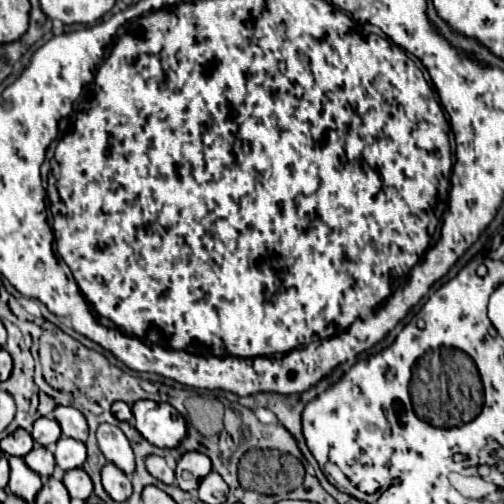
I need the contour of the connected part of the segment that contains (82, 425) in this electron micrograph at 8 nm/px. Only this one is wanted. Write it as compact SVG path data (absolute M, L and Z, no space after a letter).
M59 405L59 407L55 407L53 415L55 415L55 421L61 425L61 431L65 437L71 437L77 441L87 439L87 421L81 411L77 411L75 407Z

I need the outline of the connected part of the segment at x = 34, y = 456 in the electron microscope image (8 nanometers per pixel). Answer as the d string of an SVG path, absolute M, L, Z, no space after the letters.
M35 445L31 449L31 453L27 453L25 457L25 463L29 469L33 469L37 475L41 475L43 479L51 477L53 473L53 467L55 467L55 459L53 459L53 453L47 449L47 447L39 447Z

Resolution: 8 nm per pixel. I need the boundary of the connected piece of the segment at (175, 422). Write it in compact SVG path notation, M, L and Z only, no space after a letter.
M137 401L133 405L135 429L155 447L173 449L187 437L187 421L169 403Z

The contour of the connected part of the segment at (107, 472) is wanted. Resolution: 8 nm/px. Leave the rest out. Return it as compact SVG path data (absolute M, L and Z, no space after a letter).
M107 463L101 471L103 477L103 487L111 497L119 497L119 499L127 499L131 495L131 481L127 475L123 475L123 471L119 471L117 467L111 467L111 463Z

